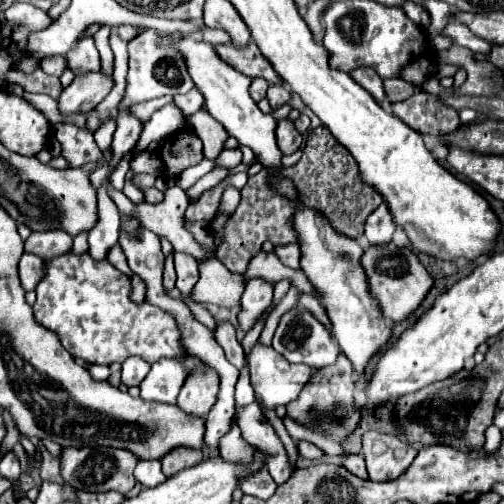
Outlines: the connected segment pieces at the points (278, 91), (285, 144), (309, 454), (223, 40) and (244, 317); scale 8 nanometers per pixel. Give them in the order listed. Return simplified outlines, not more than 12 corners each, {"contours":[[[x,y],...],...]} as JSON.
{"contours":[[[281,84],[269,86],[267,100],[271,108],[283,106],[289,92]],[[291,120],[277,124],[277,146],[285,156],[299,150],[303,136]],[[299,442],[299,454],[303,458],[321,458],[319,450],[311,442]],[[203,25],[202,40],[213,46],[233,45],[224,30]],[[251,278],[243,292],[239,326],[251,330],[273,302],[273,284]]]}

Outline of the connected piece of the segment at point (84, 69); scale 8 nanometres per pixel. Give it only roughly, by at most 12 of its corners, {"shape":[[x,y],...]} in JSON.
{"shape":[[85,38],[67,54],[75,76],[99,72],[99,54]]}

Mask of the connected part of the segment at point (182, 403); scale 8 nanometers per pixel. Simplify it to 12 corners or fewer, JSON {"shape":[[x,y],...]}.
{"shape":[[187,376],[177,406],[205,418],[217,402],[219,376]]}

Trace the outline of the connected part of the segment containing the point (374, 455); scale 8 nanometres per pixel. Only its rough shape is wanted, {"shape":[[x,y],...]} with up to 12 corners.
{"shape":[[365,432],[375,482],[399,478],[417,450],[395,434]]}

